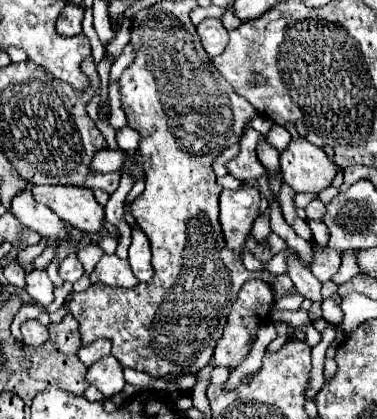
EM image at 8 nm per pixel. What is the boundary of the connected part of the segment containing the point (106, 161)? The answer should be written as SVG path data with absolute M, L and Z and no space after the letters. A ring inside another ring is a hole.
M122 149L100 151L100 153L96 153L96 157L92 161L92 169L94 171L102 171L102 173L118 171L124 165L126 157L128 157L128 151L122 151Z

